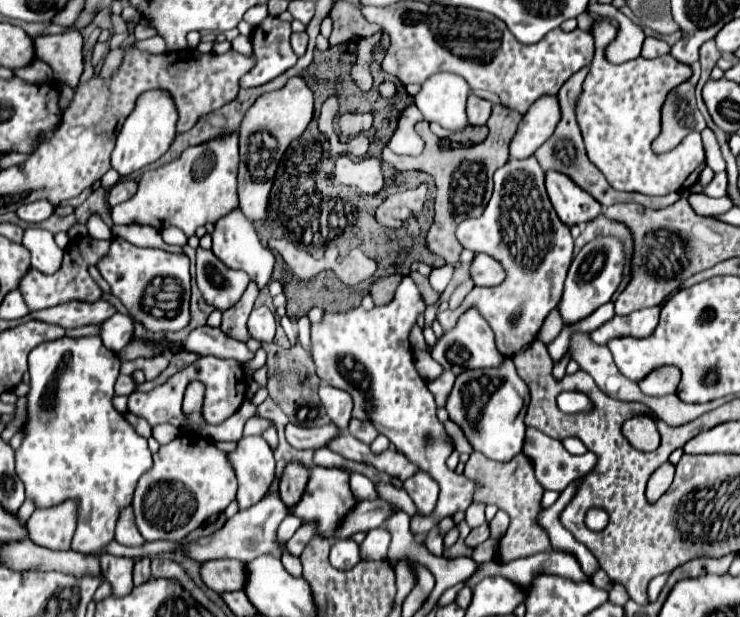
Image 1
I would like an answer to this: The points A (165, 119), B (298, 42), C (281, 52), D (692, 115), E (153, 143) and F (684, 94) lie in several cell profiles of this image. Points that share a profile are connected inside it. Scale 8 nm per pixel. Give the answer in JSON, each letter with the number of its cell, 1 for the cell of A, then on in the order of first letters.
{"A":1,"B":2,"C":3,"D":4,"E":1,"F":4}

